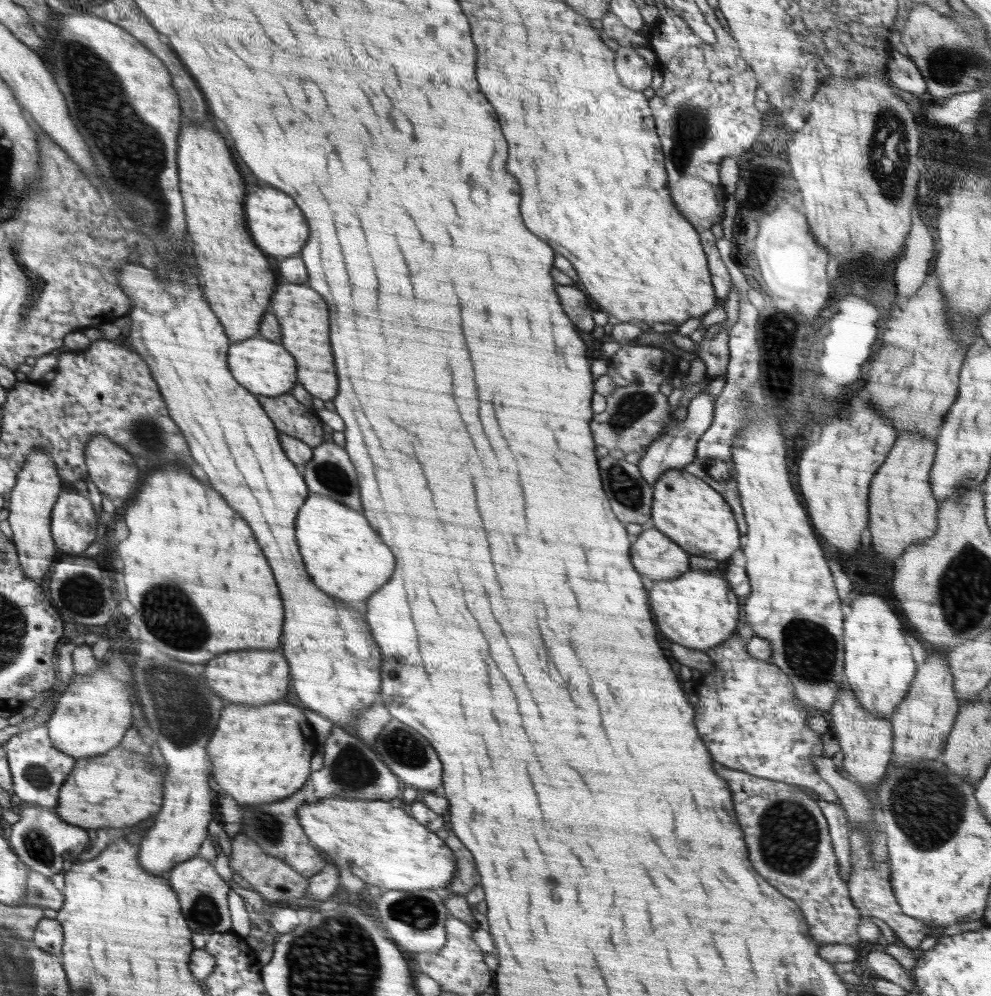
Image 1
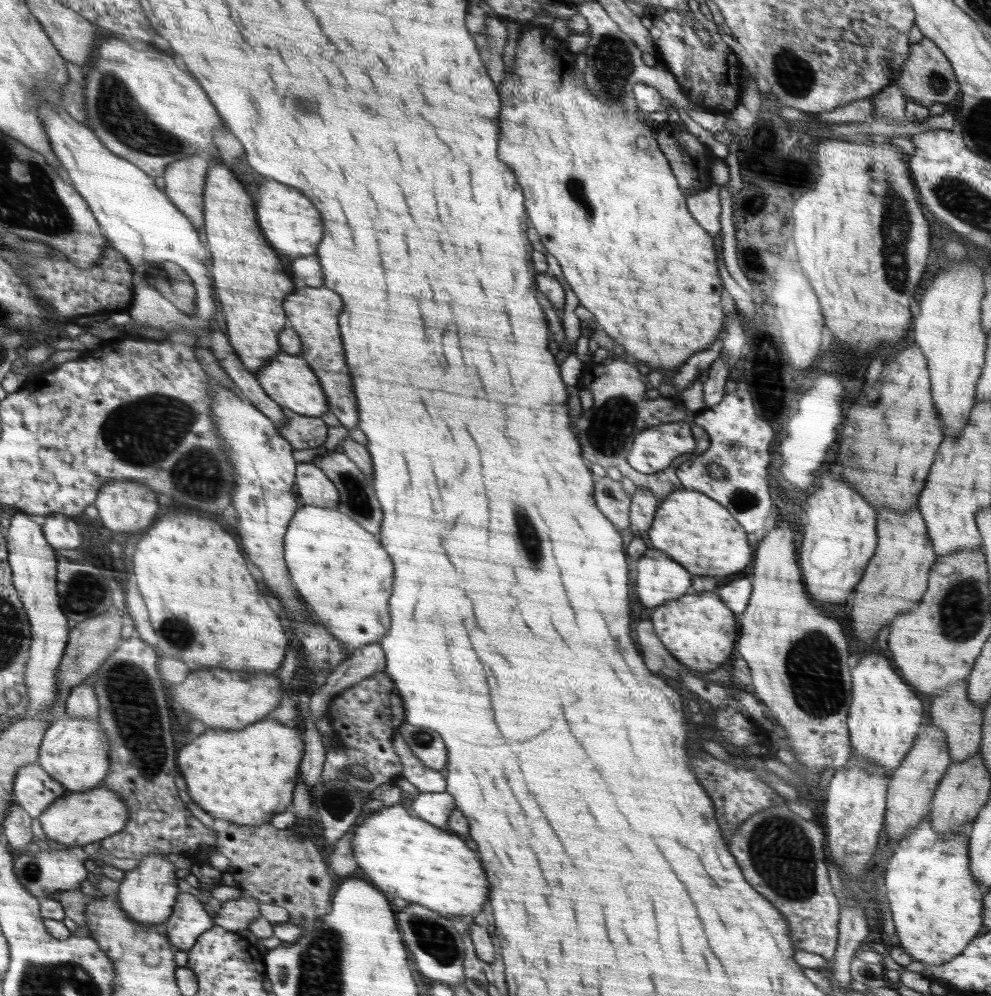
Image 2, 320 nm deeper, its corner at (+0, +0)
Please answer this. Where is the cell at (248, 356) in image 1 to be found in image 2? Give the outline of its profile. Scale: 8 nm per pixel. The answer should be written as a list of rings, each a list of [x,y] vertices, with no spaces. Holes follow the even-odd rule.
[[[280,350],[272,360],[265,364],[264,368],[256,372],[255,376],[264,392],[281,408],[288,408],[292,412],[301,413],[302,416],[318,417],[329,410],[328,398],[321,387],[320,378],[302,356]]]

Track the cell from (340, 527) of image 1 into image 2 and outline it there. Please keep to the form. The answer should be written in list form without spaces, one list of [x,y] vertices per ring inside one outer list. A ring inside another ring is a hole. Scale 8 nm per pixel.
[[[303,505],[298,508],[298,516],[294,517],[294,524],[289,524],[286,531],[286,558],[290,564],[290,576],[294,576],[294,584],[302,592],[302,598],[322,620],[322,624],[329,629],[330,634],[338,641],[348,645],[351,654],[358,648],[370,643],[378,643],[390,631],[390,616],[388,616],[388,598],[392,594],[392,580],[394,568],[392,560],[382,550],[382,544],[366,532],[356,521],[350,519],[338,509],[320,508],[318,505]]]

